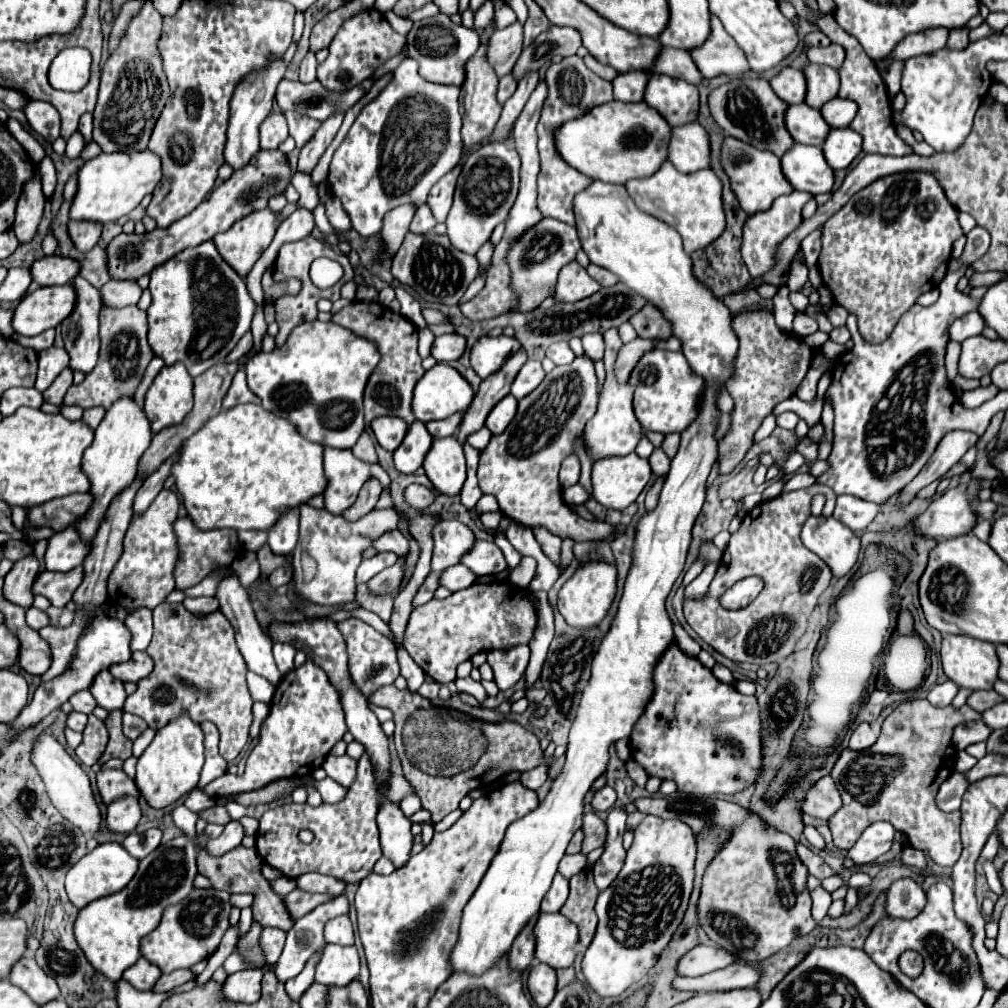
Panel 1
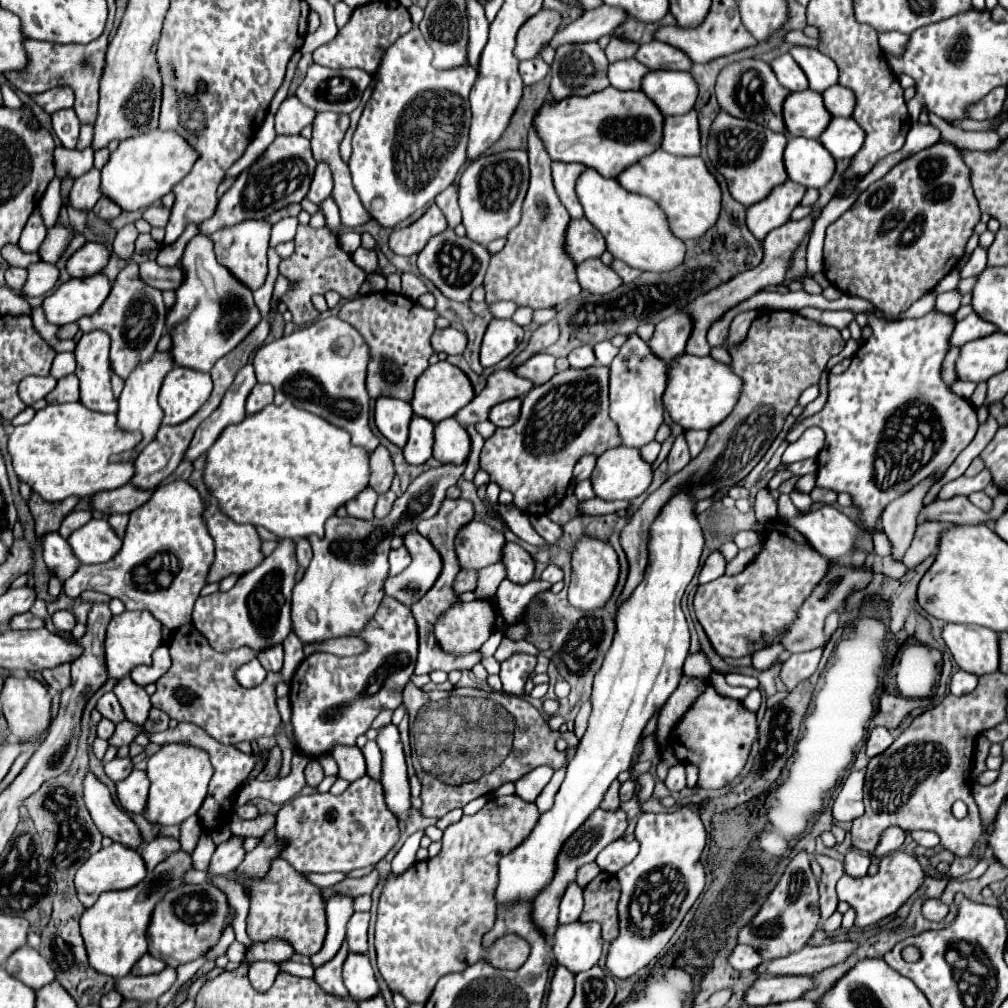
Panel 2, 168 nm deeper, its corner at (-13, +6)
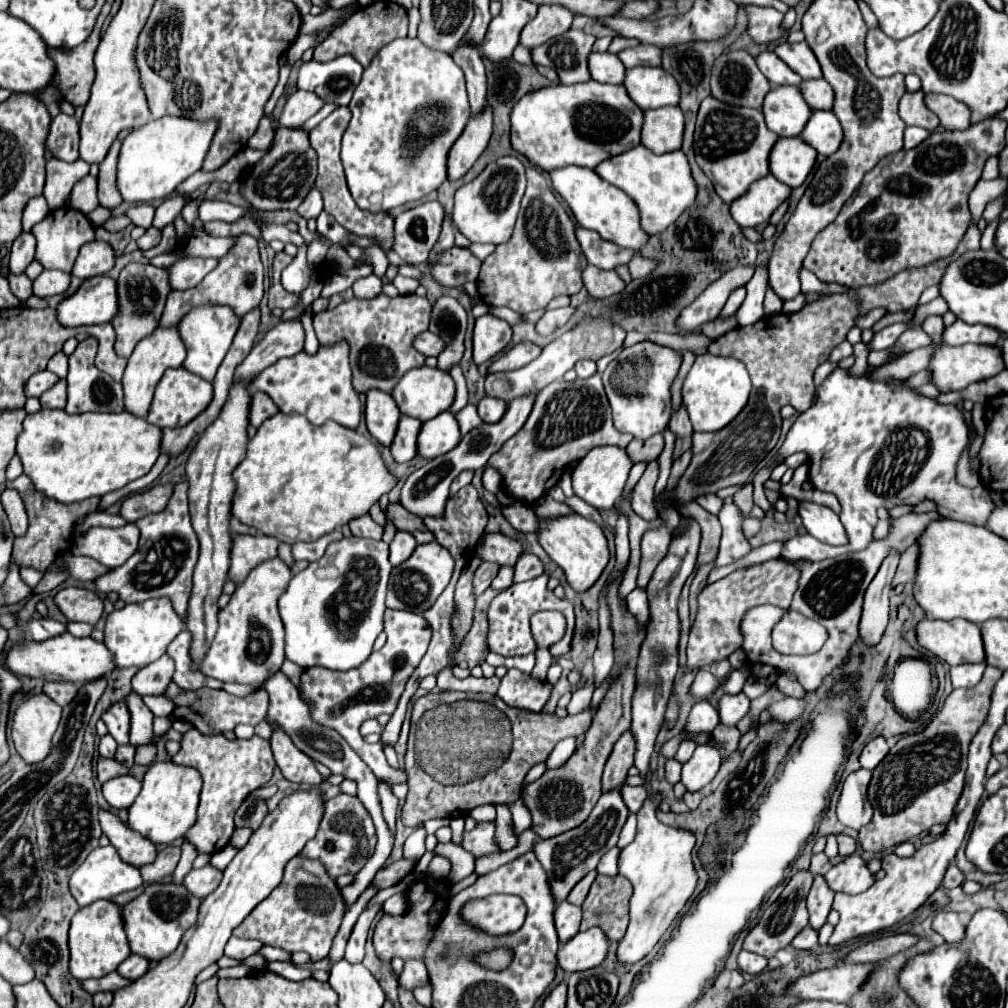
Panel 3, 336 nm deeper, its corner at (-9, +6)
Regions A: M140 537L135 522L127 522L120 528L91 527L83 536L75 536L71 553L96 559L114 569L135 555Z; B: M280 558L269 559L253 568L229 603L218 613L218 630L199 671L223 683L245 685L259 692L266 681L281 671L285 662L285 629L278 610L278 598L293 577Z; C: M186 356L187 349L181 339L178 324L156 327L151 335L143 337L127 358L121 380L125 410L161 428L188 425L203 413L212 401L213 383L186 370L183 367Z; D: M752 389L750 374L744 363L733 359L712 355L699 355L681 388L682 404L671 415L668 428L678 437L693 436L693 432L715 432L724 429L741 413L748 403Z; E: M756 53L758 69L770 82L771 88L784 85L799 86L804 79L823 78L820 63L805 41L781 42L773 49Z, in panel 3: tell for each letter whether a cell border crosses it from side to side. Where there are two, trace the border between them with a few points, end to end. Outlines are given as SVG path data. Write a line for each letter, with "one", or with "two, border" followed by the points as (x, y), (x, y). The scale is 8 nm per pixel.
A: one
B: one
C: two, border (182, 366), (170, 367), (158, 379), (151, 403), (145, 414), (146, 417)
D: two, border (682, 402), (688, 413), (693, 431)
E: two, border (773, 51), (787, 64), (802, 79)

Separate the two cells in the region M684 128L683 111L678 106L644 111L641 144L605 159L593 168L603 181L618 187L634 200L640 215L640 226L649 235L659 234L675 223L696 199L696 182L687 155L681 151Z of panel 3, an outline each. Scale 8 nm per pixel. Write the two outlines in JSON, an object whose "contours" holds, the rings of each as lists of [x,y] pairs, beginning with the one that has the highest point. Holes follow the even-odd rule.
{"contours":[[[[678,106],[644,111],[641,144],[656,154],[681,150],[684,128],[683,111]]],[[[639,144],[628,151],[605,159],[593,168],[603,181],[607,181],[624,191],[636,203],[640,226],[649,235],[659,234],[675,223],[684,210],[695,202],[697,186],[690,168],[687,155],[681,150],[656,154]]]]}

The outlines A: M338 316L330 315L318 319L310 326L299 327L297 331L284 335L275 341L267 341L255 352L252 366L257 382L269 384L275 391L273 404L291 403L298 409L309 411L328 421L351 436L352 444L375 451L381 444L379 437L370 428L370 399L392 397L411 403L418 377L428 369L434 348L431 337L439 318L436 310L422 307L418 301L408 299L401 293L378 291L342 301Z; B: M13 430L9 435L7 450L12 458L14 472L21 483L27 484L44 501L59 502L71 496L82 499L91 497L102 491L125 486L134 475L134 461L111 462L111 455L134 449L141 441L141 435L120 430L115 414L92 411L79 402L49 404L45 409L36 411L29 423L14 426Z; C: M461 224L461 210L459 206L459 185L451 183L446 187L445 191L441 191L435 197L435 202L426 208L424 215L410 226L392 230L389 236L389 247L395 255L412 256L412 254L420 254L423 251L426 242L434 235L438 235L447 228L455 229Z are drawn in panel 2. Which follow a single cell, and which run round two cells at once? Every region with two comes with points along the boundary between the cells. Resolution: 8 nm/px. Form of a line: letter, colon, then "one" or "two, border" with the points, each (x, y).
A: two, border (337, 317), (348, 322), (368, 347), (370, 357), (366, 368), (365, 386), (370, 398)
B: one
C: two, border (434, 202), (444, 215), (449, 227)

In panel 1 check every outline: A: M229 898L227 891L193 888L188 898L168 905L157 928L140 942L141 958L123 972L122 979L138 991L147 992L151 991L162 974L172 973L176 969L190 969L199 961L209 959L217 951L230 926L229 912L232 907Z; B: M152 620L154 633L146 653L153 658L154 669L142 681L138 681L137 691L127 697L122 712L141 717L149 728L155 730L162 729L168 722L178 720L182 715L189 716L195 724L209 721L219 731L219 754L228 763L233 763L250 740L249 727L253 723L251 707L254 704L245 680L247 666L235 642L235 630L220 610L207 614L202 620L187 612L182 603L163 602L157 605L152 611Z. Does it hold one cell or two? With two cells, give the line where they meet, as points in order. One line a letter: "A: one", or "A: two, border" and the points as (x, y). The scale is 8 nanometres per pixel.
A: two, border (142, 955), (152, 962), (160, 970), (161, 974)
B: one

